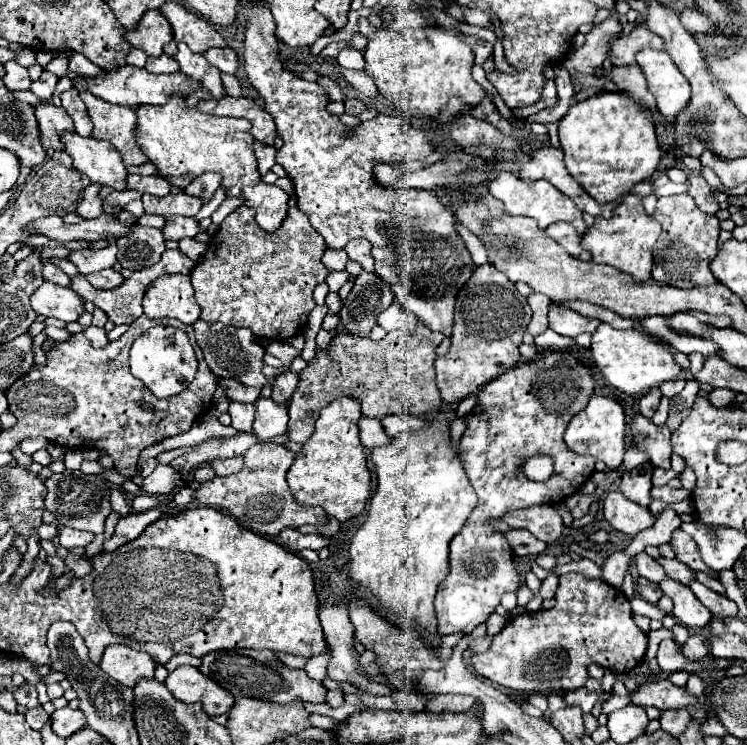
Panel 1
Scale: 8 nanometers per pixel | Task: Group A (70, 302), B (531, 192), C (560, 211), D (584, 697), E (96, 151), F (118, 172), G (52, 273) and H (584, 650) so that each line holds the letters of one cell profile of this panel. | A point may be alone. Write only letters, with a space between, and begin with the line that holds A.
A
B C
D
E F
G
H

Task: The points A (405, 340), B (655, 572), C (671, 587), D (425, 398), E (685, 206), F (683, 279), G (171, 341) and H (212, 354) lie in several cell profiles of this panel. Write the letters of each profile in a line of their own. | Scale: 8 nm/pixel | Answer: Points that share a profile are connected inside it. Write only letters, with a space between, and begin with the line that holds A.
A D
B
C
E F
G
H

